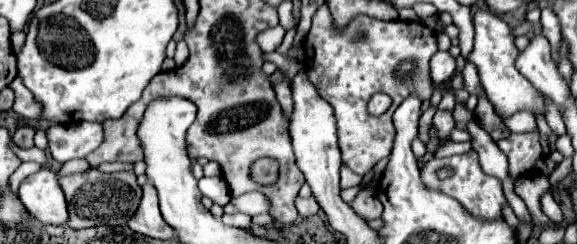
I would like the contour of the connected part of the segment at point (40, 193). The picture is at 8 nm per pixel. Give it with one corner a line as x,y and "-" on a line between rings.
41,168
21,182
19,200
27,208
29,216
43,224
63,226
67,222
67,202
55,172
49,168

